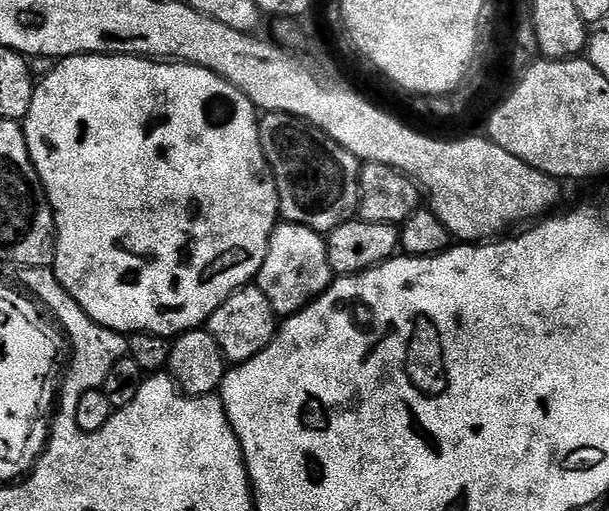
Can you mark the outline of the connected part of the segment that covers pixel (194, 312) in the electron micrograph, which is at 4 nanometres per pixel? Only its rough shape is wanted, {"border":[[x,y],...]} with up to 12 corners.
{"border":[[76,54],[22,119],[56,279],[172,340],[280,218],[252,101]]}

